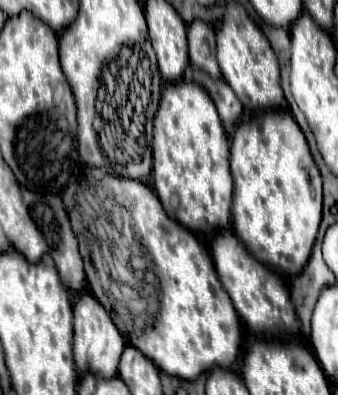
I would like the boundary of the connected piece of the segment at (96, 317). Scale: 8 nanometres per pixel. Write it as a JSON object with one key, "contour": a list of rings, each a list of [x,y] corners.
{"contour":[[[89,293],[81,295],[79,301],[73,305],[73,327],[75,327],[73,357],[75,357],[77,369],[81,373],[103,375],[105,379],[115,377],[121,353],[125,349],[125,339],[113,325],[109,313],[101,307],[101,303],[93,295],[89,295]]]}

